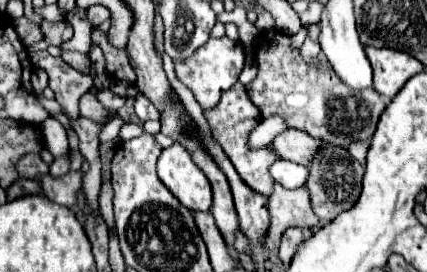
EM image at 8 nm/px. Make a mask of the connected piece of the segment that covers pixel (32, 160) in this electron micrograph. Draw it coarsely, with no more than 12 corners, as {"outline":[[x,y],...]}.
{"outline":[[26,154],[16,170],[22,178],[48,172],[40,154]]}

